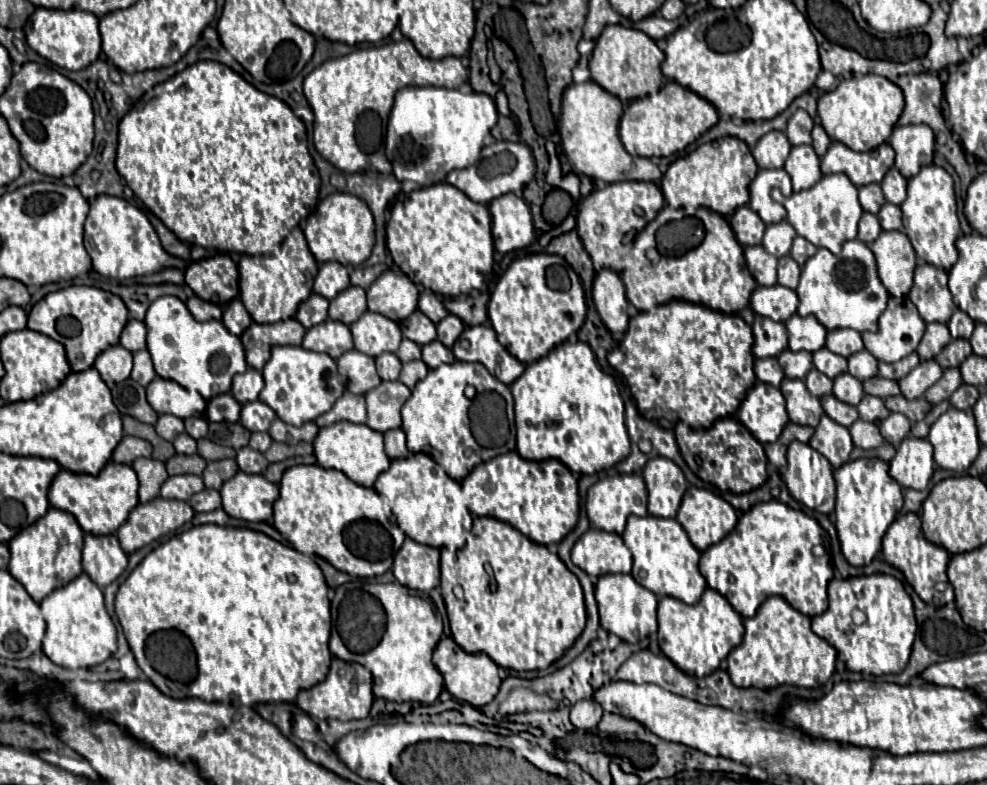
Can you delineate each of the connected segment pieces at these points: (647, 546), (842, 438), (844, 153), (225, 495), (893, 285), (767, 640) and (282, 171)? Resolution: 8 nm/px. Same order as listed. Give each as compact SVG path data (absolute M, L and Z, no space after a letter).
M630 516L630 518L628 518L628 524L626 524L626 530L624 530L624 534L622 534L622 540L624 540L624 544L628 546L628 550L630 550L630 554L632 554L632 558L634 558L634 566L630 568L630 572L616 572L616 573L626 573L626 574L630 574L631 576L634 576L634 580L636 580L638 584L642 584L644 588L648 588L648 590L650 590L650 592L654 592L656 596L672 596L672 598L678 598L678 600L682 600L682 602L686 602L686 604L696 604L696 602L700 600L700 596L702 596L702 592L706 590L706 580L704 580L704 576L702 576L702 574L698 572L698 558L700 558L700 552L698 552L698 548L696 548L696 546L694 546L692 542L690 542L690 538L688 538L688 534L686 534L686 530L684 530L684 528L682 528L682 526L680 526L680 524L678 524L678 522L674 520L674 518L656 518L656 516L642 516L642 518L640 518L640 516Z
M822 414L822 420L816 426L814 436L810 438L810 446L814 450L818 450L822 456L826 456L834 468L848 462L850 452L854 448L848 428L834 422L826 414Z
M832 142L822 158L824 174L846 174L856 186L880 182L894 164L894 150L890 144L880 144L870 152L854 152L842 142Z
M236 472L220 488L222 508L246 522L272 520L272 504L278 498L278 486L268 482L262 474Z
M884 230L870 250L878 264L878 276L892 296L906 296L916 268L916 252L900 230Z
M770 596L766 598L756 616L752 618L744 618L744 640L740 646L736 646L730 654L728 654L728 674L732 678L732 682L736 686L758 686L758 688L774 688L778 684L792 684L792 686L804 686L804 688L816 688L820 684L824 684L832 672L834 672L834 664L836 664L836 648L830 646L826 640L822 640L820 636L816 636L810 630L810 616L798 612L796 608L792 608L782 596Z
M200 60L172 76L170 80L156 84L134 108L120 120L120 136L118 136L118 156L116 156L116 168L120 176L126 180L126 184L132 188L132 192L182 240L188 244L196 244L208 250L216 252L240 252L240 254L268 254L274 252L284 236L300 224L300 220L308 218L308 214L316 208L318 202L318 188L320 188L320 174L314 166L314 160L308 150L308 136L304 122L292 112L292 108L282 102L276 96L268 96L260 90L256 90L252 84L248 84L240 74L236 74L232 68L214 62L214 60Z

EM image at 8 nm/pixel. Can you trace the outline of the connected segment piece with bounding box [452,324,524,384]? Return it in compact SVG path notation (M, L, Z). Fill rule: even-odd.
M488 324L466 326L452 352L458 360L482 362L504 384L512 384L524 372L524 364L498 342L494 328Z

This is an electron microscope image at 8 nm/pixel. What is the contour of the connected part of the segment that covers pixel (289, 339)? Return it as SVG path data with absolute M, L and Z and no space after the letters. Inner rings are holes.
M280 320L274 324L256 324L252 322L250 328L240 336L244 350L246 350L246 360L248 366L262 370L262 366L268 360L270 346L274 344L290 344L290 346L300 346L304 340L306 328L296 320Z

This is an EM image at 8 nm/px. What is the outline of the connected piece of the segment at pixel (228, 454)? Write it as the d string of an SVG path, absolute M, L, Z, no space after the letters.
M202 438L202 440L198 440L198 454L204 460L222 460L222 458L234 458L236 450L228 448L228 446L214 444L208 438Z

